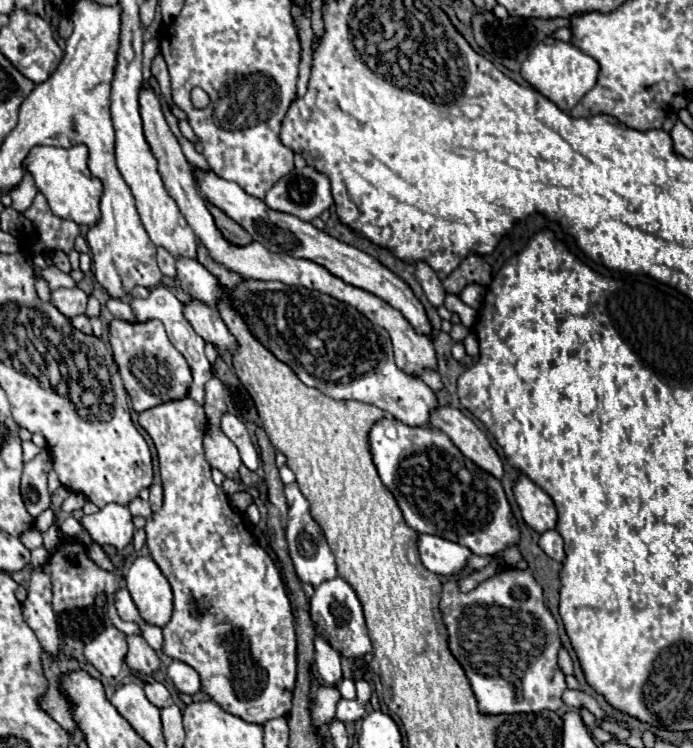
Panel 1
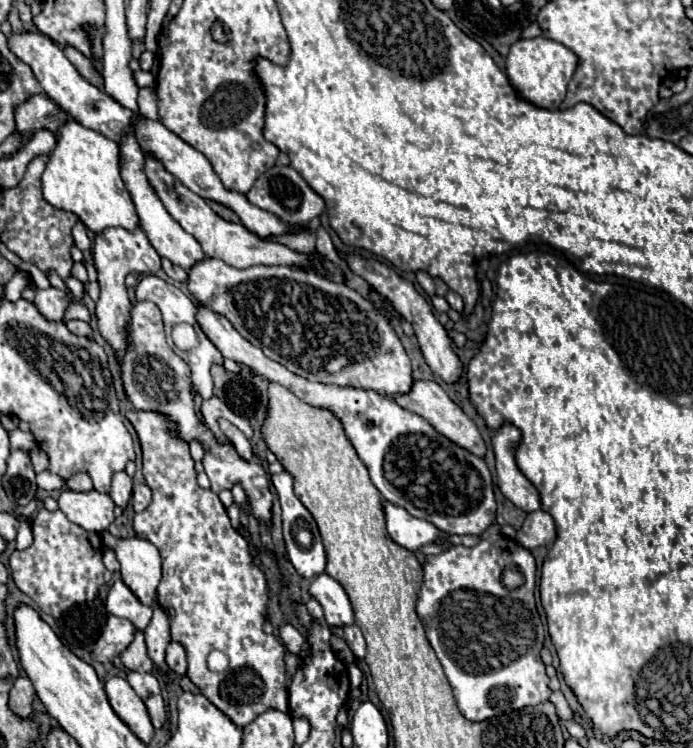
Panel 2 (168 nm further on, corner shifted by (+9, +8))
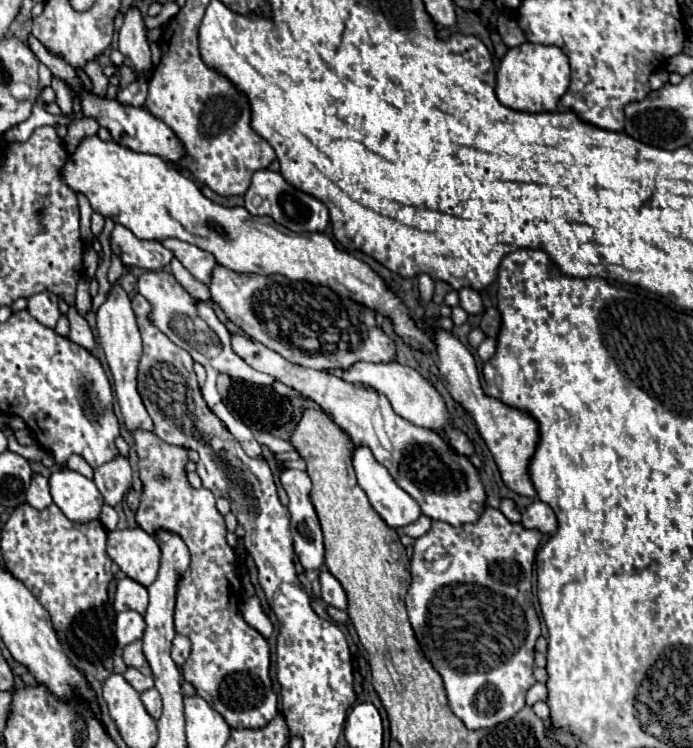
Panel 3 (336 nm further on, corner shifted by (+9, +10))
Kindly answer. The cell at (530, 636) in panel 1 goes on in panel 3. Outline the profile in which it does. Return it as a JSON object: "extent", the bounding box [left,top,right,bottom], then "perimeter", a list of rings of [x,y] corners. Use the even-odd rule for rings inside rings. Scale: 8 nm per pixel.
{"extent":[405,506,541,730],"perimeter":[[[485,506],[479,520],[467,526],[451,526],[433,520],[429,532],[413,544],[411,586],[405,598],[409,622],[427,660],[443,678],[453,714],[469,730],[493,728],[499,722],[511,720],[525,706],[525,694],[535,682],[533,654],[541,626],[531,600],[531,576],[541,536],[539,530],[527,530],[519,522],[513,524],[501,510]],[[433,544],[441,544],[451,556],[451,566],[443,574],[433,574],[423,564],[423,552]]]}

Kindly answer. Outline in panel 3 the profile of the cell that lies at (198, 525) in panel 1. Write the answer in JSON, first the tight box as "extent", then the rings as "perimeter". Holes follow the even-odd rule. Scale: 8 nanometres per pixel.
{"extent":[135,432,277,730],"perimeter":[[[135,432],[143,498],[137,510],[139,526],[153,534],[163,528],[179,534],[189,552],[189,572],[177,590],[175,630],[191,640],[191,656],[183,664],[183,678],[217,710],[233,730],[259,730],[277,714],[277,698],[269,678],[269,644],[251,628],[241,612],[241,580],[235,568],[235,550],[225,542],[225,520],[215,508],[211,490],[195,490],[185,476],[188,450],[159,440],[153,432]]]}

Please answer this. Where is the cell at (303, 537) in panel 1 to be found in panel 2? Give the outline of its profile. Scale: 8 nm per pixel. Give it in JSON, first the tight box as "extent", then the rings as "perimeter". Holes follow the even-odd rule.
{"extent":[271,470,327,578],"perimeter":[[[283,470],[281,474],[271,476],[271,482],[273,482],[275,490],[277,490],[281,510],[283,510],[283,538],[285,538],[289,562],[295,566],[297,574],[303,576],[303,578],[315,578],[315,576],[323,574],[325,564],[327,564],[327,554],[325,554],[325,548],[321,544],[321,536],[319,536],[319,530],[317,530],[317,524],[315,524],[313,516],[299,502],[299,498],[293,494],[293,478],[291,478],[291,474]]]}

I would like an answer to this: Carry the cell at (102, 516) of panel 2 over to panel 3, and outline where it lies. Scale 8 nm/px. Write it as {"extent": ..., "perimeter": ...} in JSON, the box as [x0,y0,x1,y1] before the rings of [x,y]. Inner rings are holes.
{"extent":[49,468,103,522],"perimeter":[[[55,468],[49,476],[53,502],[73,522],[89,522],[99,518],[103,496],[95,482],[69,468]]]}

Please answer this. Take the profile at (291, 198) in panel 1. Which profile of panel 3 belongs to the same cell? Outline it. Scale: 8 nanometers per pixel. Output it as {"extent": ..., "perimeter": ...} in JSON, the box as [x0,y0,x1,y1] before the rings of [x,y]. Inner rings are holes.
{"extent":[245,170,329,232],"perimeter":[[[257,170],[253,174],[251,180],[251,188],[245,194],[245,208],[253,214],[253,216],[271,216],[277,224],[295,230],[295,232],[323,232],[329,224],[329,210],[323,202],[319,202],[317,198],[293,188],[291,184],[285,182],[285,178],[279,172],[273,170]],[[259,194],[263,198],[261,206],[253,206],[251,198]]]}

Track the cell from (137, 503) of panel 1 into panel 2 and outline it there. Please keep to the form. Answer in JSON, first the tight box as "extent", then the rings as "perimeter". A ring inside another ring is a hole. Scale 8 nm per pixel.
{"extent":[109,472,133,508],"perimeter":[[[119,472],[119,474],[113,476],[113,484],[111,484],[111,494],[109,496],[113,498],[113,502],[117,506],[125,508],[129,504],[129,500],[131,500],[131,484],[133,484],[133,480],[125,472]]]}

